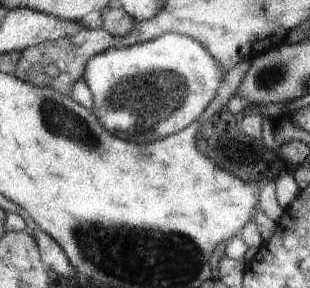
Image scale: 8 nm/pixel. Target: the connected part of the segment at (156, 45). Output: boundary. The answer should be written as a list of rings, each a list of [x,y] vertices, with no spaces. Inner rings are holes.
[[[177,33],[133,46],[111,48],[87,63],[83,79],[92,93],[92,110],[111,133],[135,141],[167,138],[190,127],[215,99],[225,69],[198,40]]]

